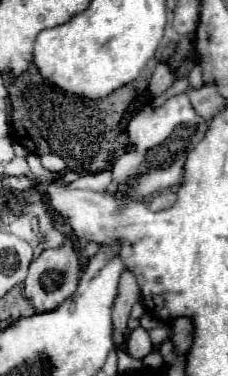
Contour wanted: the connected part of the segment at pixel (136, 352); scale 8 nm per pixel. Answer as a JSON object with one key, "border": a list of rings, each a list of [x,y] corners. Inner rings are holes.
{"border":[[[141,326],[135,328],[135,330],[129,334],[125,348],[127,348],[127,354],[129,354],[129,356],[133,356],[133,358],[137,358],[137,360],[145,358],[145,356],[153,350],[153,344],[151,344],[151,338],[149,338],[147,330],[141,328]]]}

